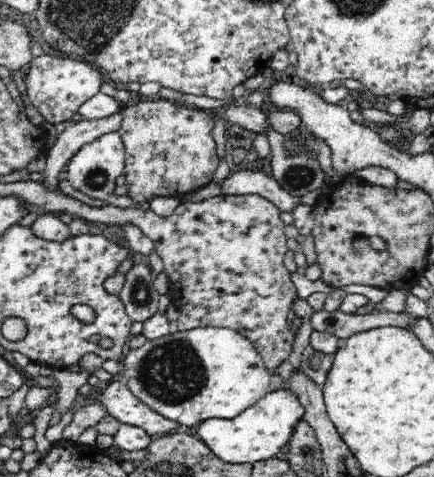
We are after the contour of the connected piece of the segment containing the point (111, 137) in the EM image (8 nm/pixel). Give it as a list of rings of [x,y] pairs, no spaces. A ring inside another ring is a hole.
[[[119,131],[101,135],[94,141],[82,145],[72,155],[72,159],[67,163],[67,180],[72,187],[94,199],[106,201],[110,197],[114,198],[116,197],[113,195],[114,189],[117,187],[116,179],[118,179],[119,175],[124,174],[126,156],[125,145],[123,144],[123,139]]]

